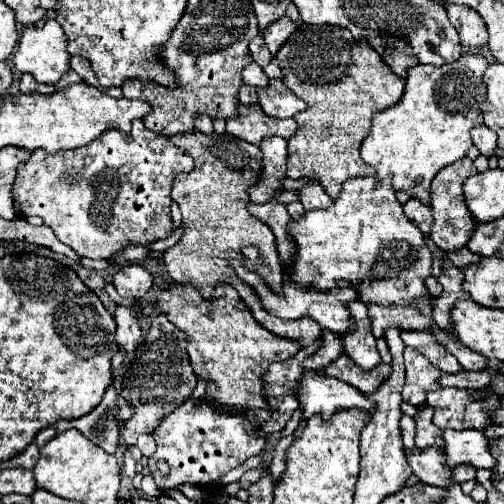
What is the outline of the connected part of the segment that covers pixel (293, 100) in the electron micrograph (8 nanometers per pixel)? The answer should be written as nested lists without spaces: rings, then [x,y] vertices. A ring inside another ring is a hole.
[[[272,79],[264,89],[258,87],[256,93],[258,103],[268,117],[288,119],[306,109],[306,103],[298,99],[294,93],[290,93],[290,89],[286,89],[280,79]]]

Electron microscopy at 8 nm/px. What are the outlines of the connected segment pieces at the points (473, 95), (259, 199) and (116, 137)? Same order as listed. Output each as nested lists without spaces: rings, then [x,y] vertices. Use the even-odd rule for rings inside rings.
[[[462,55],[456,63],[430,67],[416,65],[408,69],[402,99],[372,117],[372,131],[362,141],[362,159],[376,169],[376,181],[390,177],[394,191],[406,191],[410,197],[430,203],[430,183],[436,173],[456,163],[470,149],[470,129],[482,125],[478,103],[484,99],[482,75],[488,61],[482,55]]]
[[[266,137],[260,143],[262,151],[262,175],[256,185],[250,187],[248,195],[254,203],[266,203],[274,199],[274,193],[282,189],[282,179],[286,177],[286,139],[282,137]]]
[[[136,119],[130,133],[104,131],[98,139],[94,139],[94,143],[88,143],[86,147],[60,151],[56,155],[34,151],[30,161],[18,169],[12,185],[12,197],[22,217],[42,217],[54,235],[64,245],[72,247],[80,257],[108,259],[128,243],[148,245],[152,241],[166,239],[172,233],[170,189],[176,175],[192,169],[194,159],[184,149],[176,147],[168,137],[146,129],[142,119]]]

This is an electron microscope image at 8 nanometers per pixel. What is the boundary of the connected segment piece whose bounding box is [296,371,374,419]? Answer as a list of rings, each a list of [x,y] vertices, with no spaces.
[[[316,371],[302,373],[296,399],[300,403],[302,419],[312,415],[322,415],[328,419],[334,415],[334,411],[338,411],[338,407],[362,407],[368,413],[374,409],[368,397],[364,397],[360,391],[354,391],[354,387],[338,383],[338,379],[318,375]]]

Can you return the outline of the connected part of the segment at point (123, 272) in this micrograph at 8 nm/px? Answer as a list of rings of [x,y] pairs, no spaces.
[[[130,263],[124,265],[116,275],[114,275],[114,287],[118,291],[120,297],[136,297],[142,299],[148,289],[152,287],[154,277],[148,269],[144,269],[142,265]]]

